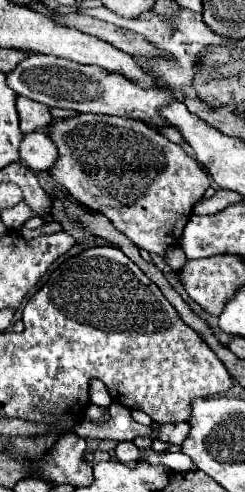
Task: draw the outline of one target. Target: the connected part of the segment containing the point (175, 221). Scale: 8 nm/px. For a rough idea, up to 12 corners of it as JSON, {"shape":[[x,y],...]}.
{"shape":[[52,124],[80,204],[166,258],[208,172],[152,126]]}

